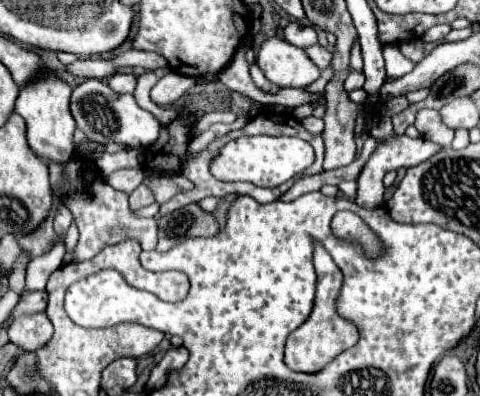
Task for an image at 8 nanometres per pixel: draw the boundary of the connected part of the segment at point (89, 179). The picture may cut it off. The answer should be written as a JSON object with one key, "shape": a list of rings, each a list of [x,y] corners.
{"shape":[[[83,171],[83,180],[86,188],[81,196],[69,196],[65,205],[71,214],[75,216],[77,228],[79,228],[79,242],[73,252],[67,252],[63,258],[63,264],[71,262],[83,262],[93,258],[95,254],[101,252],[101,248],[119,244],[125,238],[135,238],[141,242],[143,250],[155,250],[157,246],[157,224],[153,224],[151,218],[135,218],[129,204],[127,204],[127,194],[119,192],[111,186],[107,186],[97,171]]]}

